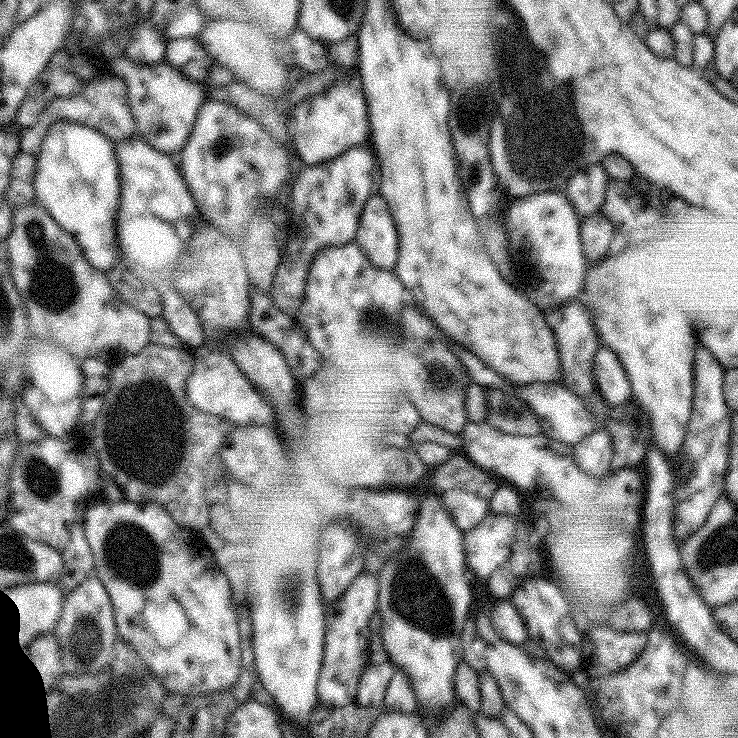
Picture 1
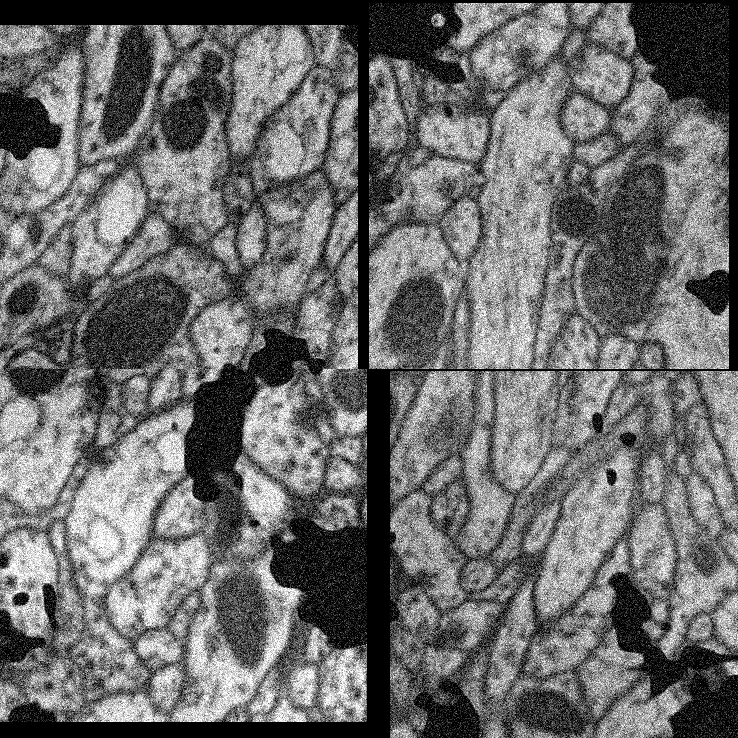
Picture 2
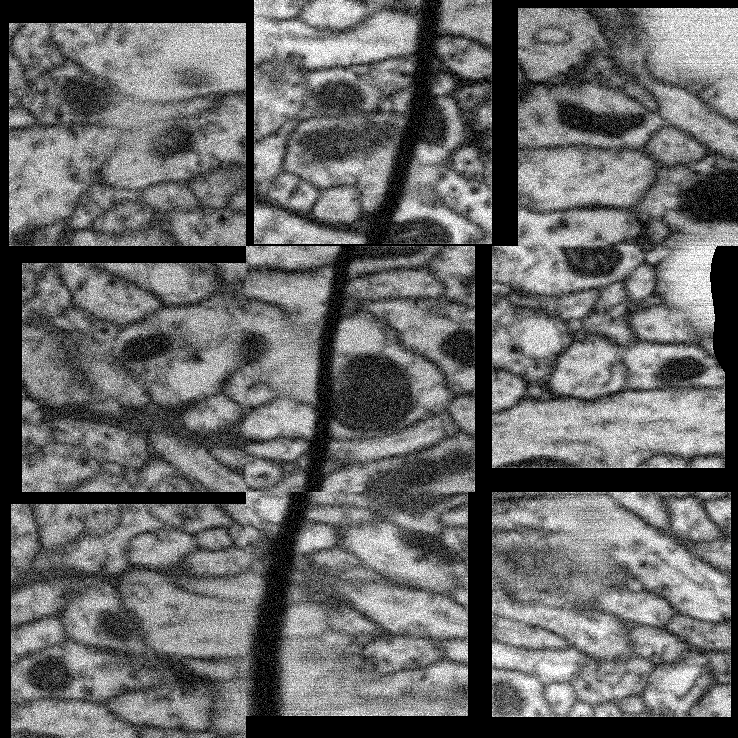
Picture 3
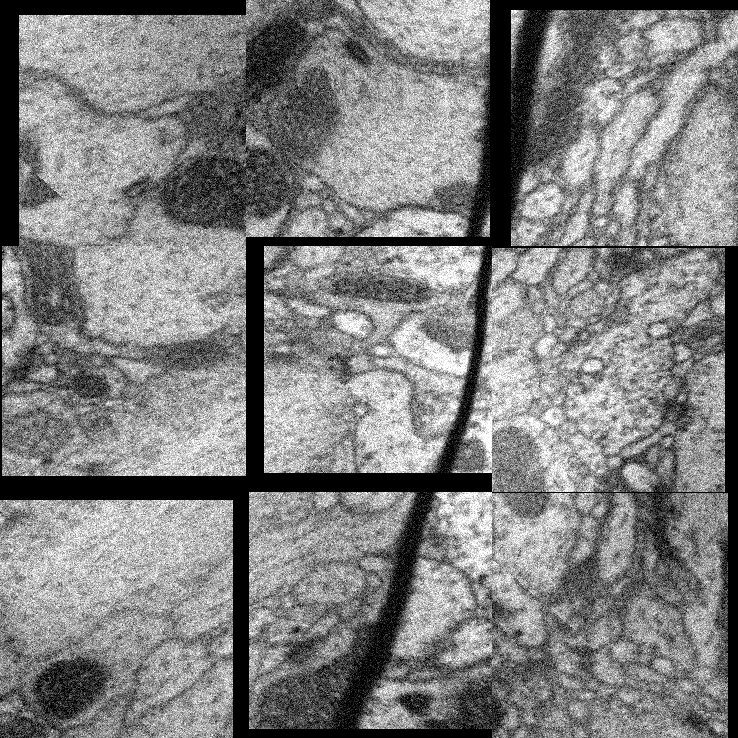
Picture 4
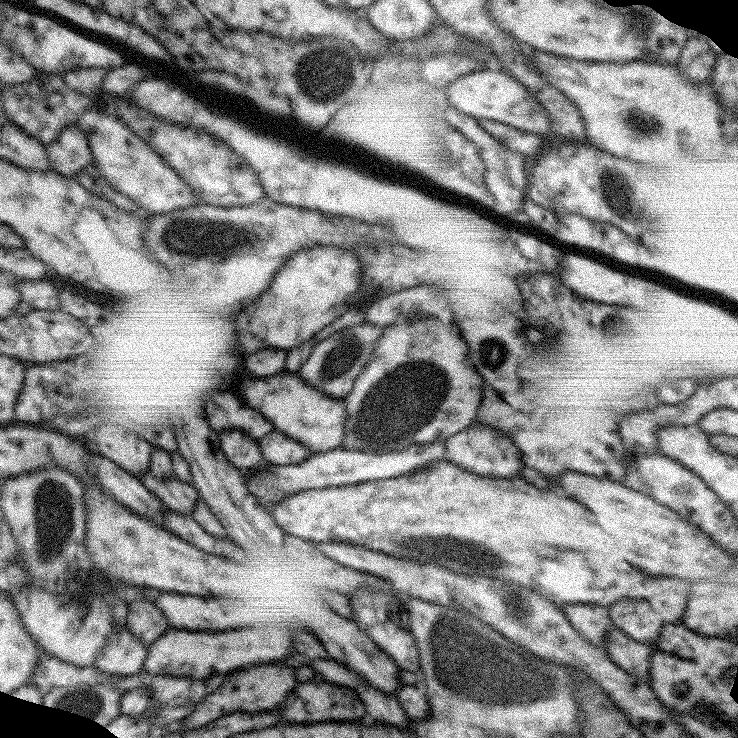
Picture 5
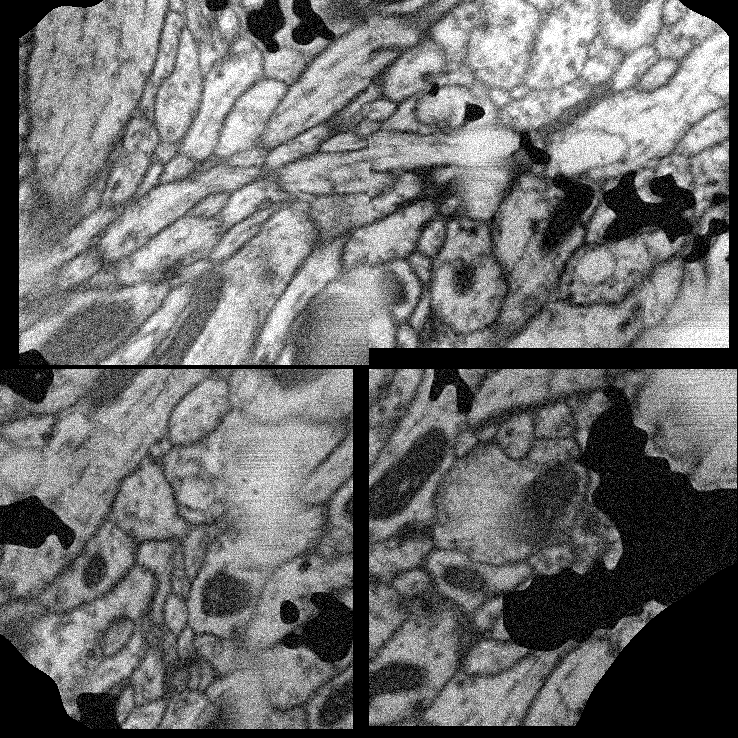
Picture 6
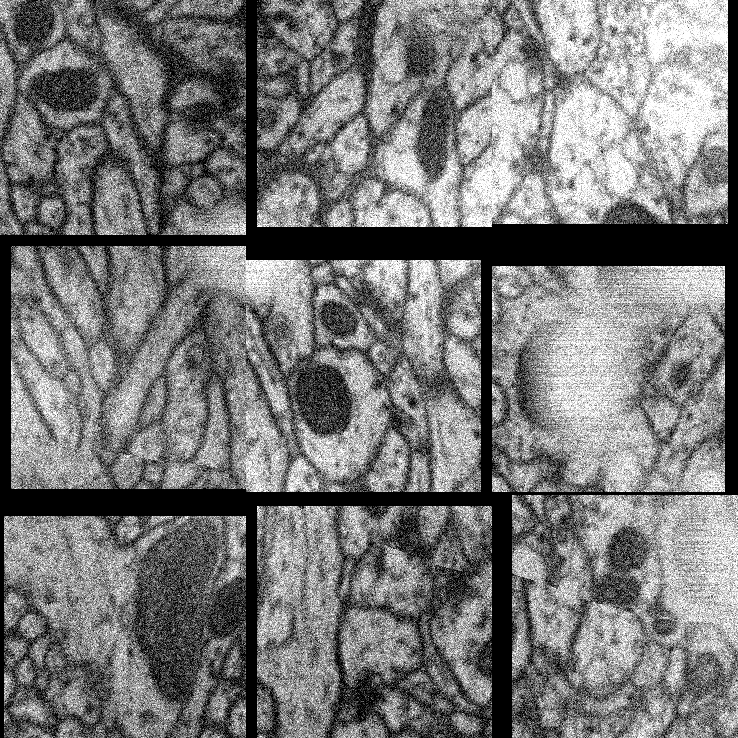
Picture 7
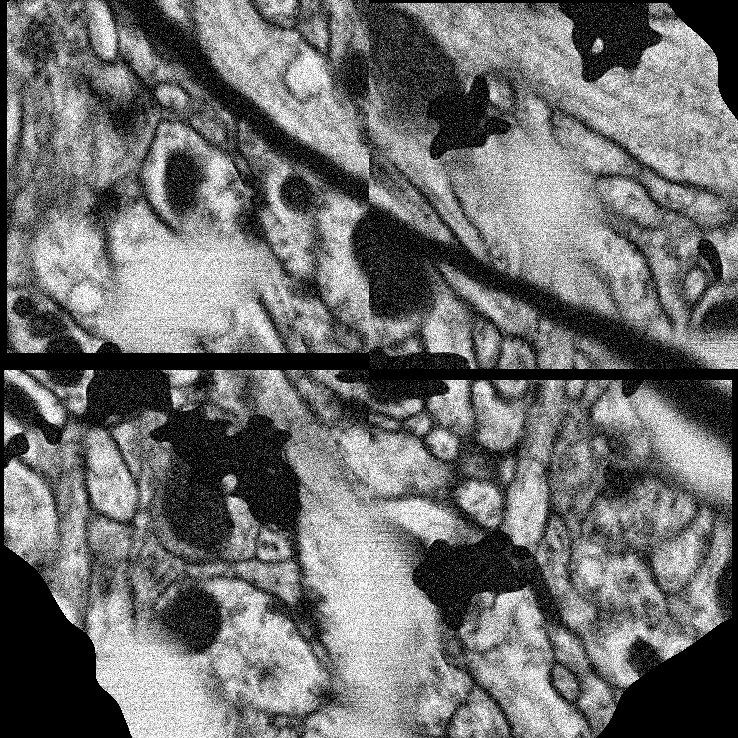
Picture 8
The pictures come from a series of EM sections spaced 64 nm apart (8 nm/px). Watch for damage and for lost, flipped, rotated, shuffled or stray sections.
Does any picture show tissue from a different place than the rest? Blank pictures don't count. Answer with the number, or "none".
4

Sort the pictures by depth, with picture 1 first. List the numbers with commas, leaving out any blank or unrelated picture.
1, 2, 7, 8, 5, 6, 3

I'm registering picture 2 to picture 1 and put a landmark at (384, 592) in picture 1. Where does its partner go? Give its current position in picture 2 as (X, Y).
(213, 571)

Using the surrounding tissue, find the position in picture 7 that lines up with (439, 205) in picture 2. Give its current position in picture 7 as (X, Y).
(345, 519)

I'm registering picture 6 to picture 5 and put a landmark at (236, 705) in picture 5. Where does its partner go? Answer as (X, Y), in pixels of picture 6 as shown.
(175, 78)

